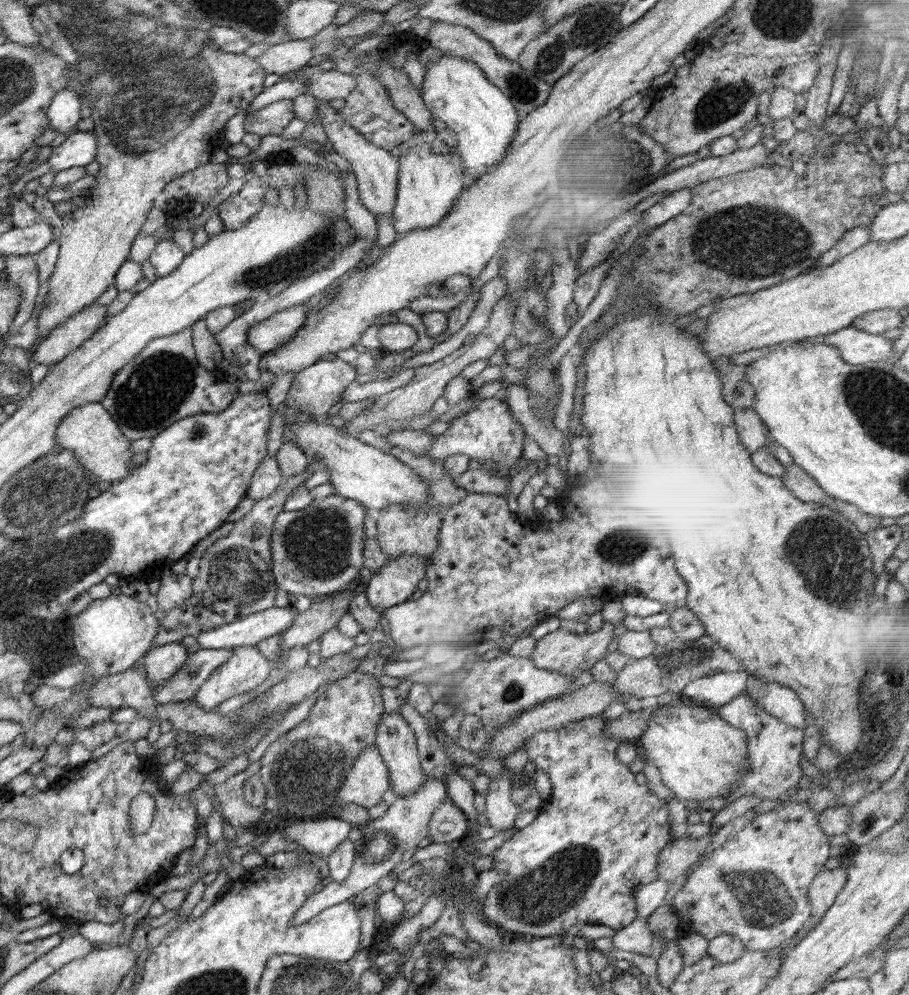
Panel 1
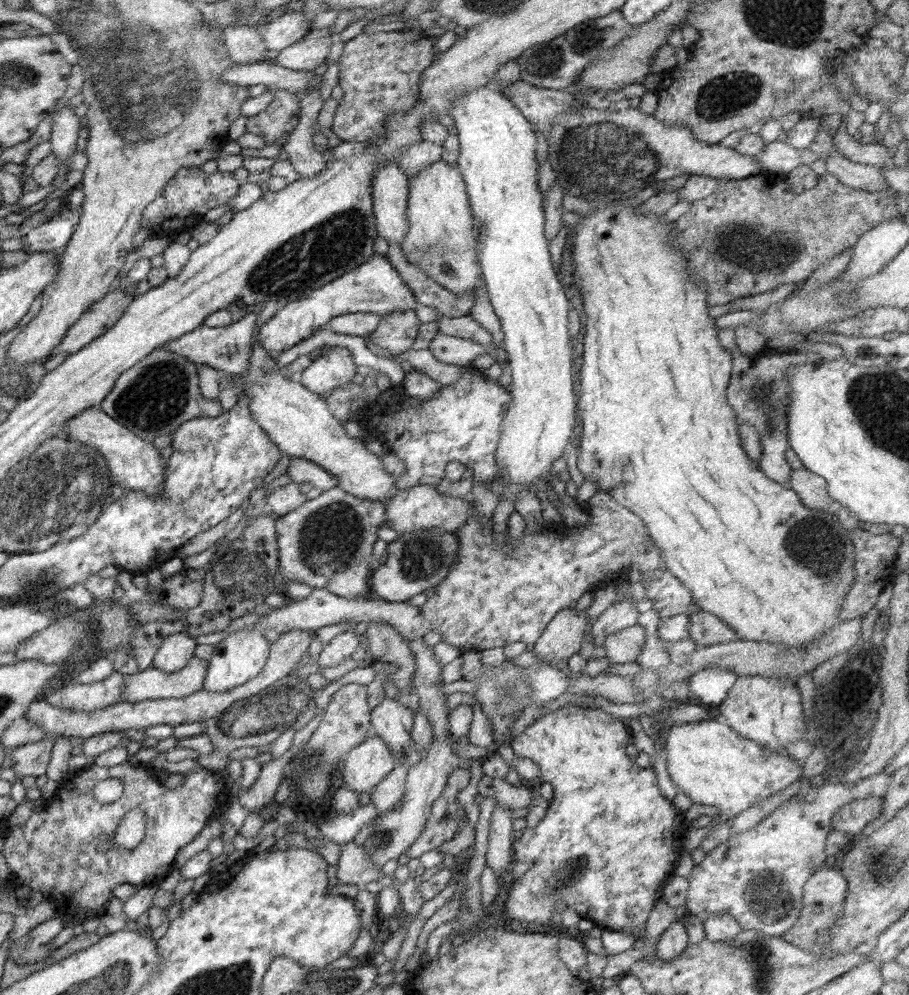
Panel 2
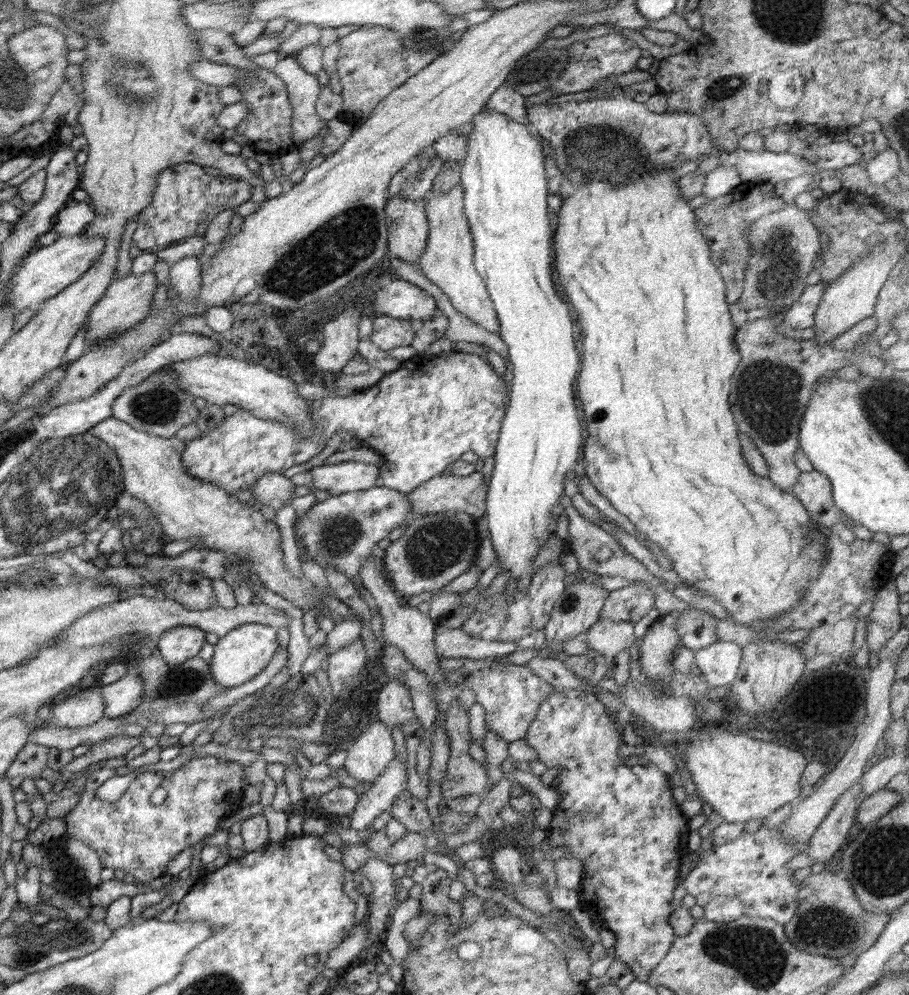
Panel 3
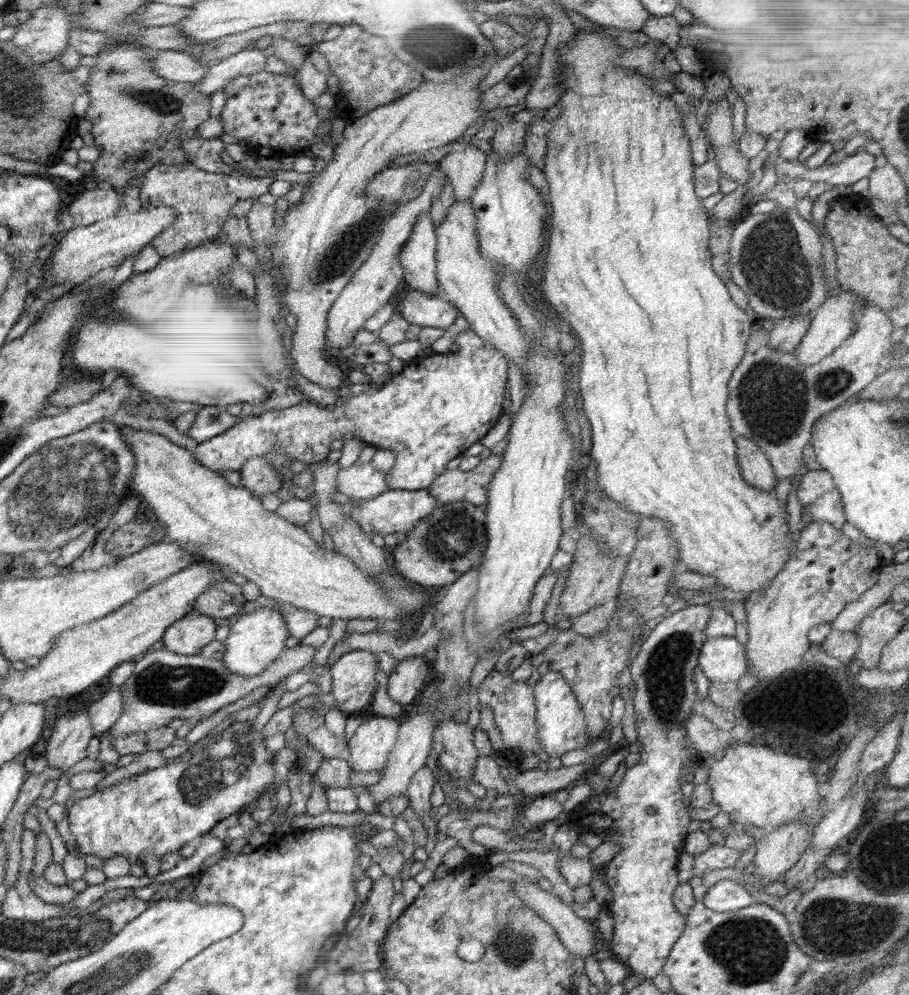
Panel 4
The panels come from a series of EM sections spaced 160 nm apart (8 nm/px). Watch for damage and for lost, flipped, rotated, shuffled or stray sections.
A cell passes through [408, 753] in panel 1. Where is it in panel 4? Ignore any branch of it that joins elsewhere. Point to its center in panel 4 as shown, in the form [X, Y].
[404, 685]

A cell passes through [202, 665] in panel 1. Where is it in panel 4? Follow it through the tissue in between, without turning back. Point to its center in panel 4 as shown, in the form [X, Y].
[105, 713]

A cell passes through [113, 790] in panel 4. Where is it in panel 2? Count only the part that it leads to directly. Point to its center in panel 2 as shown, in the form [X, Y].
[57, 852]

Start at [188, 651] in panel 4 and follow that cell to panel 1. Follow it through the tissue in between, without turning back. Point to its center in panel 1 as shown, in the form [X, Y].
[162, 663]

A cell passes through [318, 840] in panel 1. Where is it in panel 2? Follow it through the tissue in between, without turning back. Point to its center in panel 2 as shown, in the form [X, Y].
[342, 830]

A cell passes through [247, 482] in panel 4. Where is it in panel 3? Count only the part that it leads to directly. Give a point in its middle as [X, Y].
[274, 490]

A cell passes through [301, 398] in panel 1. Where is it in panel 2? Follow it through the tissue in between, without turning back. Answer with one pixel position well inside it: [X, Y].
[334, 369]

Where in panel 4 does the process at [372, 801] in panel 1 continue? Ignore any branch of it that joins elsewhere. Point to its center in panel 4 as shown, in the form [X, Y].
[371, 745]

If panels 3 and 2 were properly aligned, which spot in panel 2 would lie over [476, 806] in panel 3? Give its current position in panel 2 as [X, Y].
[476, 806]

